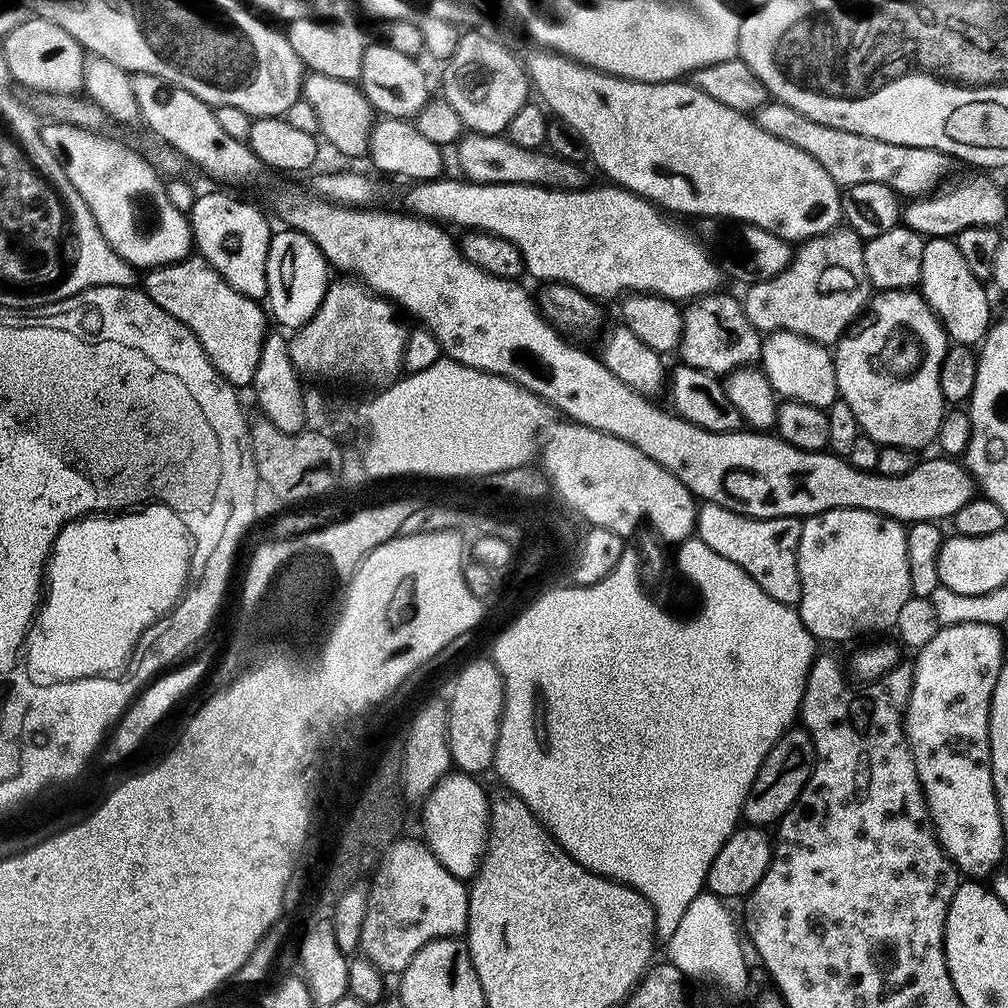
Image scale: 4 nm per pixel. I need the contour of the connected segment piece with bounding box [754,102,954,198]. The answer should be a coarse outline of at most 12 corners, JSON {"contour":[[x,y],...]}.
{"contour":[[779,102],[754,119],[806,150],[844,188],[882,182],[901,197],[937,191],[954,165],[814,122]]}

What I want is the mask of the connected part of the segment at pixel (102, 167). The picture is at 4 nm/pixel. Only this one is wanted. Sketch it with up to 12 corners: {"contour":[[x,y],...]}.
{"contour":[[99,131],[42,142],[137,270],[193,251],[165,177]]}

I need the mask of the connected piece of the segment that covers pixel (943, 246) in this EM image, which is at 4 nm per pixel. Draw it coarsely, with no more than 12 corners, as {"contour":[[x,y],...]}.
{"contour":[[925,239],[918,291],[952,344],[994,320],[955,239]]}

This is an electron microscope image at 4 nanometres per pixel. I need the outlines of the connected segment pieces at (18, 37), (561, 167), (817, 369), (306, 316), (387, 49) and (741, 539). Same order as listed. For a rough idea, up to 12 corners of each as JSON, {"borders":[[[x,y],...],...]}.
{"borders":[[[29,18],[2,37],[13,81],[75,96],[84,48]],[[468,132],[456,160],[476,186],[576,190],[581,165]],[[769,332],[759,363],[777,397],[827,409],[836,362],[802,334]],[[289,227],[273,231],[266,308],[295,330],[314,318],[330,260]],[[369,43],[358,87],[380,116],[406,120],[430,99],[417,57]],[[707,502],[695,535],[770,598],[800,603],[797,517],[754,520]]]}

